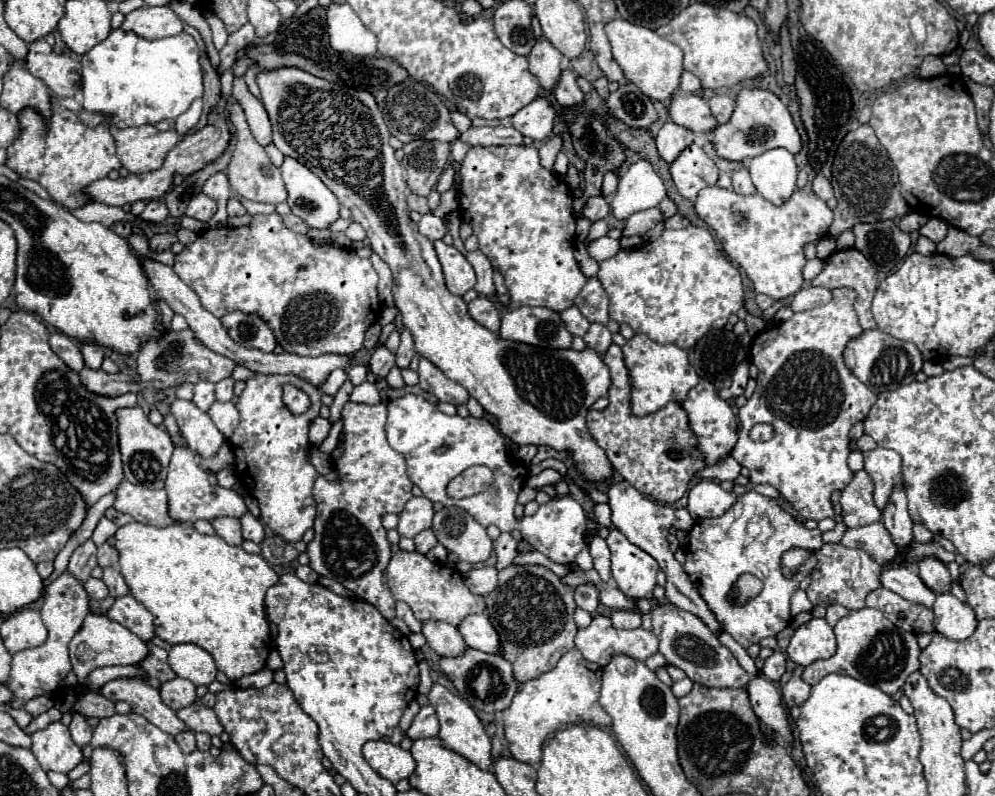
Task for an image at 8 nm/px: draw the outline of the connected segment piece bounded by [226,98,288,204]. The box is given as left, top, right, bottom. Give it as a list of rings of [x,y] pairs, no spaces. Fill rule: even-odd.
[[[234,98],[228,100],[228,114],[230,114],[230,120],[234,120],[234,126],[238,128],[238,144],[234,148],[234,156],[232,156],[232,162],[228,166],[228,180],[230,180],[230,186],[232,190],[242,196],[242,198],[248,198],[248,200],[254,200],[254,202],[270,202],[270,204],[280,204],[288,198],[288,192],[286,192],[286,186],[282,182],[282,176],[280,176],[280,168],[276,168],[270,158],[266,156],[264,148],[254,140],[248,124],[246,124],[246,118],[244,118],[244,110],[234,104]]]

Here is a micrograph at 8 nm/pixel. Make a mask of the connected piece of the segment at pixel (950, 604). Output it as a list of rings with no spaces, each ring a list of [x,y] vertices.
[[[938,594],[932,612],[934,630],[950,640],[966,640],[978,624],[972,608],[952,594]]]

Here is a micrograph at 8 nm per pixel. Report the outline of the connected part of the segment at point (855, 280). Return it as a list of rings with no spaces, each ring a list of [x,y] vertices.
[[[856,248],[832,252],[824,262],[822,272],[812,280],[812,286],[854,288],[858,294],[856,314],[860,318],[862,328],[864,330],[876,328],[876,322],[870,312],[870,304],[872,304],[874,292],[878,288],[878,276],[876,276],[874,266],[868,262],[868,258],[862,252],[858,252]]]

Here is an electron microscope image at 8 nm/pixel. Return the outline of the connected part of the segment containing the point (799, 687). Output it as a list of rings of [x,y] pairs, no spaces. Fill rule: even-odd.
[[[798,666],[794,670],[794,676],[790,678],[790,682],[782,688],[782,698],[784,698],[788,708],[790,706],[802,706],[808,700],[808,696],[810,696],[810,686],[802,680],[800,672],[802,672],[802,668]]]

